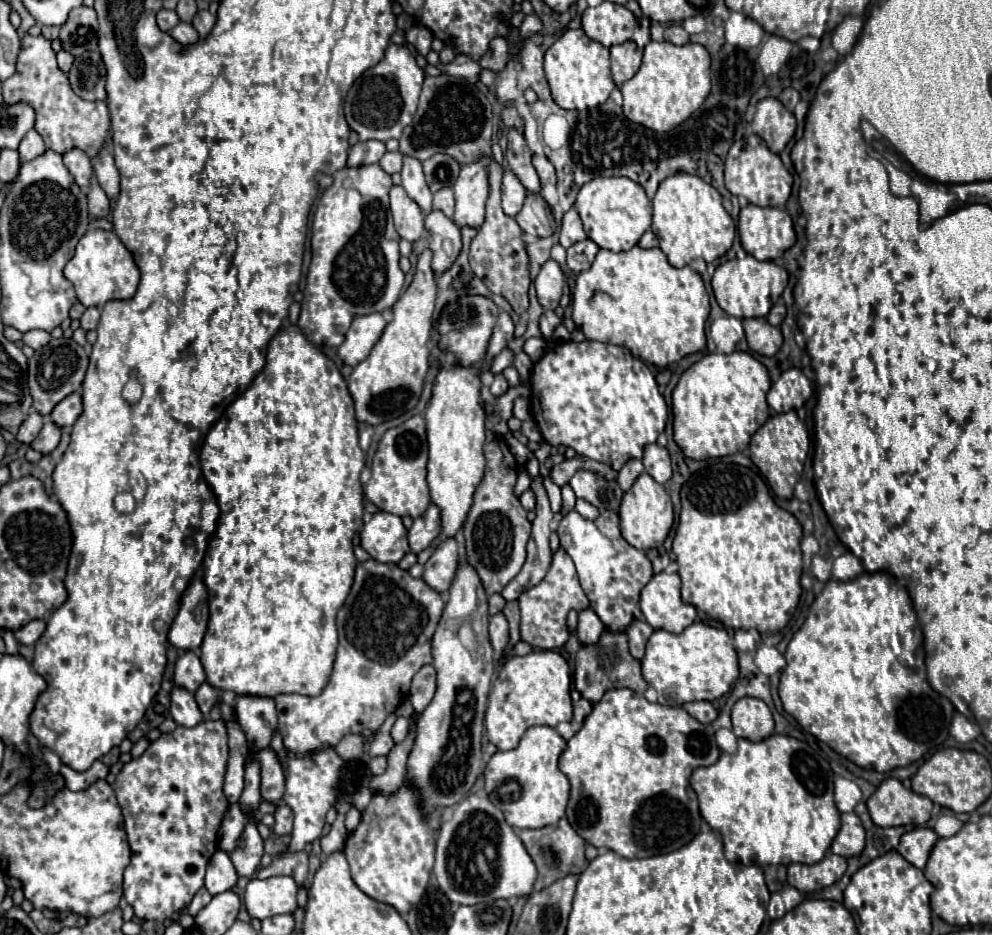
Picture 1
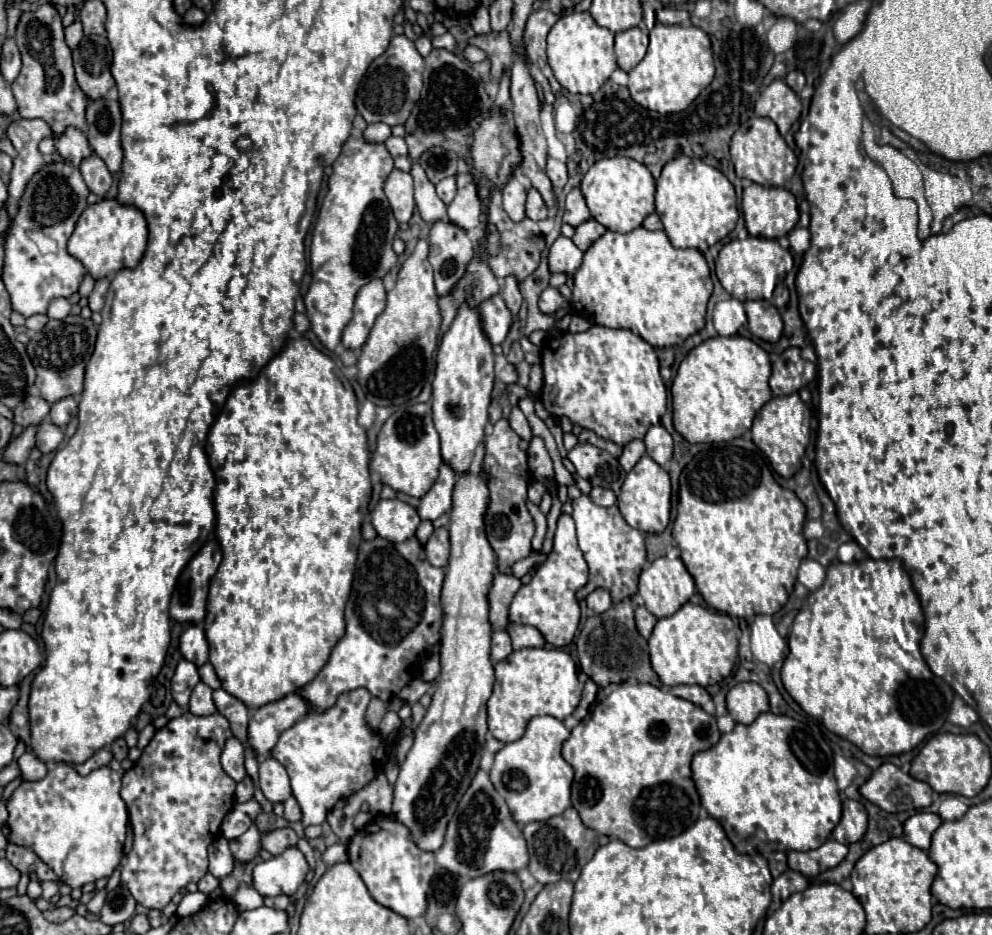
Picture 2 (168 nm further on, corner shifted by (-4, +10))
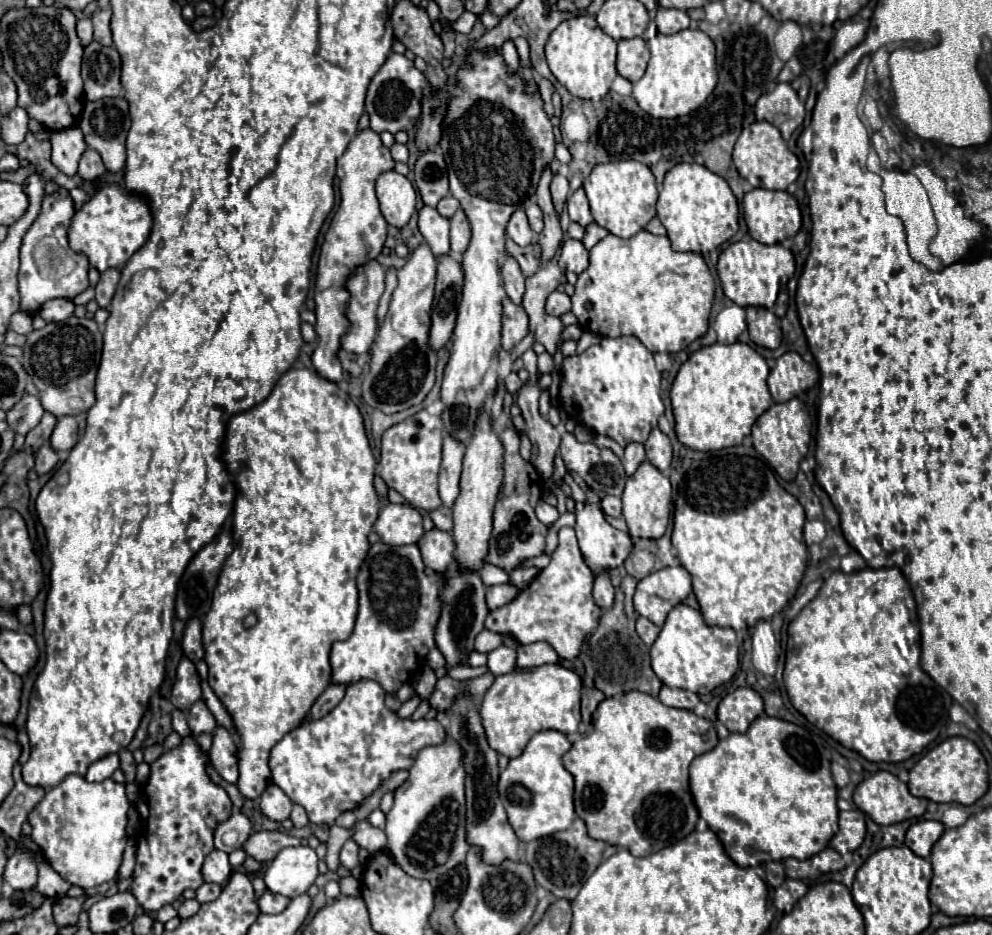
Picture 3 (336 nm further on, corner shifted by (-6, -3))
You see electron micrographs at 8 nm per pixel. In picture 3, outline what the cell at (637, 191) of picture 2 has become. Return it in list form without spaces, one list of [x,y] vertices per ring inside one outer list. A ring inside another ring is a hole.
[[[637,160],[597,164],[591,170],[591,174],[585,178],[583,188],[587,192],[595,222],[619,238],[631,238],[633,234],[643,230],[645,224],[657,214],[655,212],[657,186],[653,172]]]

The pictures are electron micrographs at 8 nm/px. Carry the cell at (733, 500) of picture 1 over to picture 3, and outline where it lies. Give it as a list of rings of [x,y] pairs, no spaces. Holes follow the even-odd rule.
[[[739,444],[709,452],[705,458],[691,462],[675,500],[673,548],[677,550],[681,566],[693,576],[693,592],[709,626],[729,626],[733,630],[751,628],[757,620],[769,620],[789,604],[797,594],[807,566],[803,524],[803,506],[781,488],[775,472],[755,448]]]

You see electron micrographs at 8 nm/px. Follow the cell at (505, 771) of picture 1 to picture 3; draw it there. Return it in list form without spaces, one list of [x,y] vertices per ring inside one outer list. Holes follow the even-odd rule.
[[[557,730],[537,732],[519,758],[509,760],[509,766],[499,778],[499,798],[509,814],[509,822],[521,842],[531,842],[559,830],[567,830],[575,820],[573,808],[573,776],[565,770],[561,758],[571,748],[565,734]]]

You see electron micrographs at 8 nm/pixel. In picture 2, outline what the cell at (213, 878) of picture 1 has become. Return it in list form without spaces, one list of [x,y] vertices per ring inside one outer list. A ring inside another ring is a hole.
[[[217,837],[211,843],[211,853],[209,853],[209,873],[217,879],[223,879],[231,875],[233,871],[233,855],[229,851],[229,841],[225,837]]]

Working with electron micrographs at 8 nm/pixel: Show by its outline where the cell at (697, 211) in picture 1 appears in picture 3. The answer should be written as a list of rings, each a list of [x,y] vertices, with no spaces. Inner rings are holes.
[[[677,164],[665,174],[663,188],[657,202],[657,218],[667,228],[673,250],[707,254],[731,236],[739,228],[739,206],[729,184],[701,164]]]

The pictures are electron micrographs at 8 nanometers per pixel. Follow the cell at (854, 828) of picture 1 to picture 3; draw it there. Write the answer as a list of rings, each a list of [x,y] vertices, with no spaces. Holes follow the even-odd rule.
[[[861,810],[839,812],[839,832],[831,838],[831,844],[839,854],[855,852],[865,838],[865,814]]]

